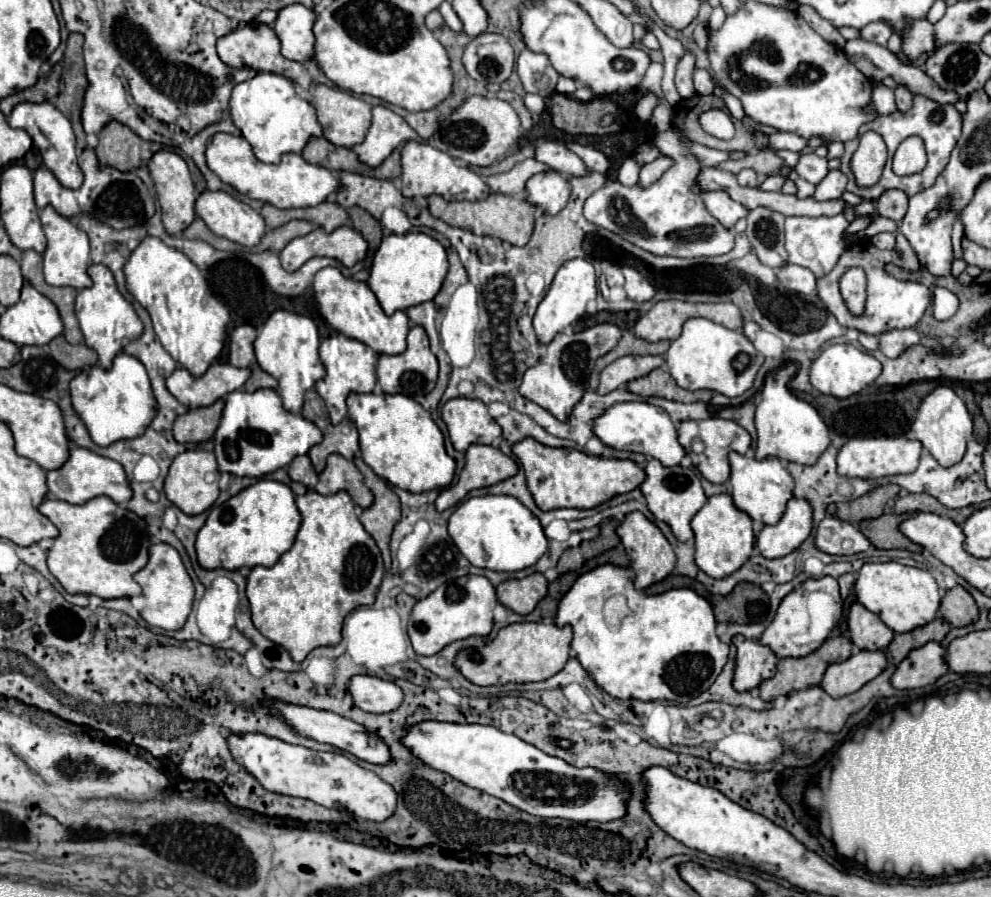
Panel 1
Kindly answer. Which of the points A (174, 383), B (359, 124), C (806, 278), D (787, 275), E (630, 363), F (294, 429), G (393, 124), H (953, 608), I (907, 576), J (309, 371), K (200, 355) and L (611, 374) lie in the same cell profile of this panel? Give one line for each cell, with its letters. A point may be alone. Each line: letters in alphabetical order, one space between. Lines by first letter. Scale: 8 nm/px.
A
B
C D
E L
F
G
H
I
J
K

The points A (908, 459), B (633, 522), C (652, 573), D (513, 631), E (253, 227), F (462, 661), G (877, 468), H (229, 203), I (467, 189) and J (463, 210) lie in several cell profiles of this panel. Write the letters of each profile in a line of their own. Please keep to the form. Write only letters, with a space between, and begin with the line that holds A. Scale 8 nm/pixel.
A G
B C
D F
E H
I
J

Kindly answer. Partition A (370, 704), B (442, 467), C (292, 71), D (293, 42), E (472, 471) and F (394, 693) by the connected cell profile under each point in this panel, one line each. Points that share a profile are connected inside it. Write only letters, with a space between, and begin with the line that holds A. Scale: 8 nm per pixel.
A F
B
C
D
E

